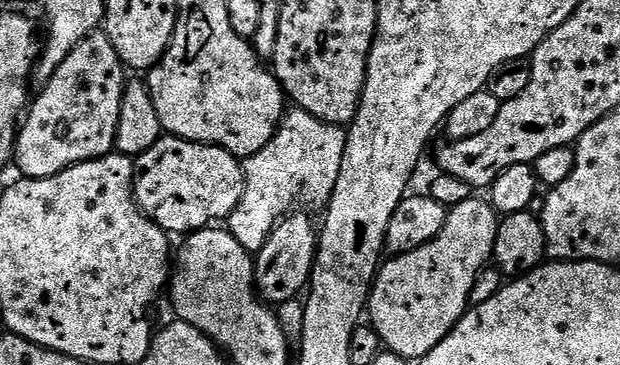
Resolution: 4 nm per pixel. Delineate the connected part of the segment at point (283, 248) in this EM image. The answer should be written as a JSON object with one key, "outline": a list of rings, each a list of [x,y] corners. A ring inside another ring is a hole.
{"outline":[[[290,213],[277,224],[271,237],[263,245],[263,249],[255,255],[255,290],[264,302],[276,305],[283,301],[298,298],[308,288],[309,276],[313,274],[313,262],[317,256],[318,228],[305,215]]]}

